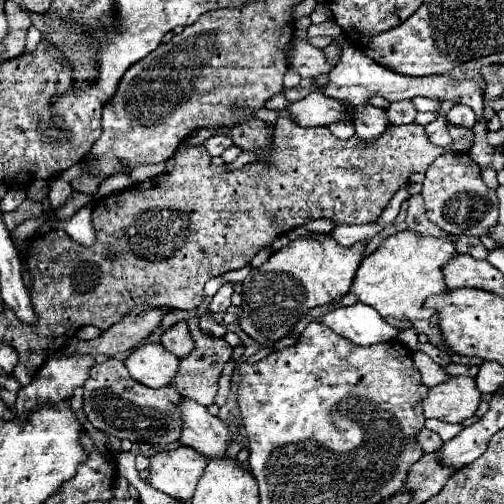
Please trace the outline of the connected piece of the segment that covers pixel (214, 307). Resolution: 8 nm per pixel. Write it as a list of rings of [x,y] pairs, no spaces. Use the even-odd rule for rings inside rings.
[[[231,283],[223,285],[223,287],[215,293],[215,297],[211,299],[207,311],[209,311],[209,313],[225,313],[225,311],[231,307],[231,295],[233,295],[233,285],[231,285]]]

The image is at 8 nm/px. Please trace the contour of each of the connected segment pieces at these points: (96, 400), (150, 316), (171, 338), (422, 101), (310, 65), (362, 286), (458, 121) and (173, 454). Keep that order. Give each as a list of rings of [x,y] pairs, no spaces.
[[[117,359],[105,363],[95,363],[89,371],[89,379],[83,385],[83,411],[89,423],[117,439],[129,439],[131,443],[153,443],[153,445],[171,445],[179,441],[183,419],[181,419],[181,399],[183,395],[175,387],[149,389],[137,383],[125,365]]]
[[[161,307],[145,309],[141,315],[127,313],[121,321],[111,325],[109,329],[101,331],[97,339],[91,341],[79,341],[77,337],[71,339],[71,345],[57,351],[57,355],[75,353],[75,355],[117,355],[131,351],[133,347],[141,345],[145,337],[149,337],[163,321],[165,311]]]
[[[179,321],[177,325],[173,325],[167,333],[163,333],[161,345],[163,345],[167,351],[171,351],[173,355],[177,355],[179,359],[187,357],[187,355],[195,349],[195,343],[193,343],[189,325],[187,325],[185,321]]]
[[[415,97],[413,99],[417,111],[439,111],[441,103],[435,101],[435,99],[427,99],[427,97]]]
[[[295,37],[289,47],[289,69],[297,71],[301,77],[329,75],[329,71],[339,63],[339,59],[327,59],[321,49],[307,43],[307,39]]]
[[[405,229],[387,237],[375,253],[361,261],[351,291],[359,301],[375,307],[381,317],[391,315],[407,321],[429,319],[435,311],[423,309],[425,299],[449,291],[443,277],[443,265],[457,255],[455,237],[425,237],[417,231]]]
[[[455,105],[449,113],[447,113],[447,121],[457,125],[457,127],[473,127],[475,125],[475,113],[471,107],[465,105]]]
[[[177,447],[173,451],[157,453],[149,459],[149,477],[147,483],[171,497],[191,499],[197,487],[203,469],[207,467],[207,459],[197,455],[191,447]]]

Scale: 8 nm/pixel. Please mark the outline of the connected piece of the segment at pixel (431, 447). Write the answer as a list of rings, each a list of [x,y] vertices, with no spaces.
[[[421,429],[419,431],[419,441],[421,441],[421,445],[423,445],[423,449],[427,451],[427,453],[433,453],[433,451],[437,451],[439,447],[441,447],[441,437],[435,433],[435,431],[431,431],[431,429]]]

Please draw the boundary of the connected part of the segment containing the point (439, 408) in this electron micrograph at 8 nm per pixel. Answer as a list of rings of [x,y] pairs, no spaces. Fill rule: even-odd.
[[[451,377],[443,385],[429,389],[423,401],[425,417],[433,417],[447,423],[463,423],[473,417],[481,403],[481,391],[477,391],[475,379],[471,377]]]

